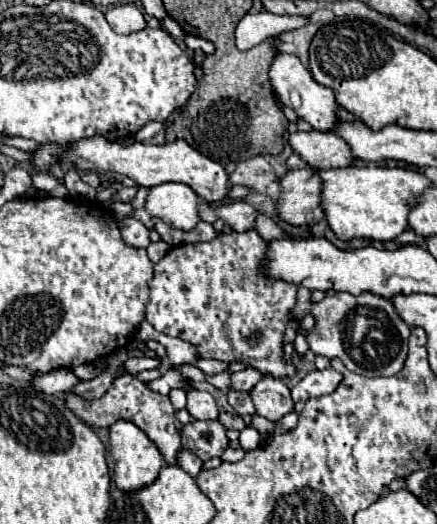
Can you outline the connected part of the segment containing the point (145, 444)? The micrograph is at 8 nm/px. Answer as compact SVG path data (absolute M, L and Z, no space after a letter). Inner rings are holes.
M119 420L115 422L111 428L111 456L115 460L115 468L113 468L113 480L115 486L123 492L133 492L137 488L145 488L149 484L153 484L153 480L159 474L159 468L163 466L163 456L157 450L157 446L147 438L147 434L143 430L139 430L135 424Z

